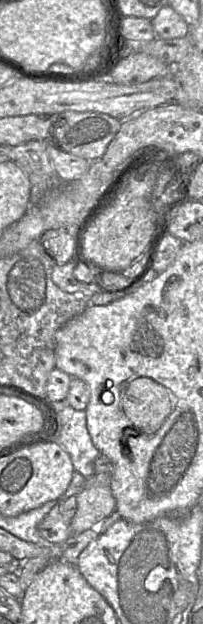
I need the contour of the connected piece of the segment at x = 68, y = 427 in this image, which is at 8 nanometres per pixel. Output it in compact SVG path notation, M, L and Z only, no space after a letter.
M45 400L51 416L51 428L49 441L59 443L69 454L74 470L81 474L85 479L95 474L94 463L100 456L99 450L94 446L86 426L86 412L73 409L65 401L54 402Z

